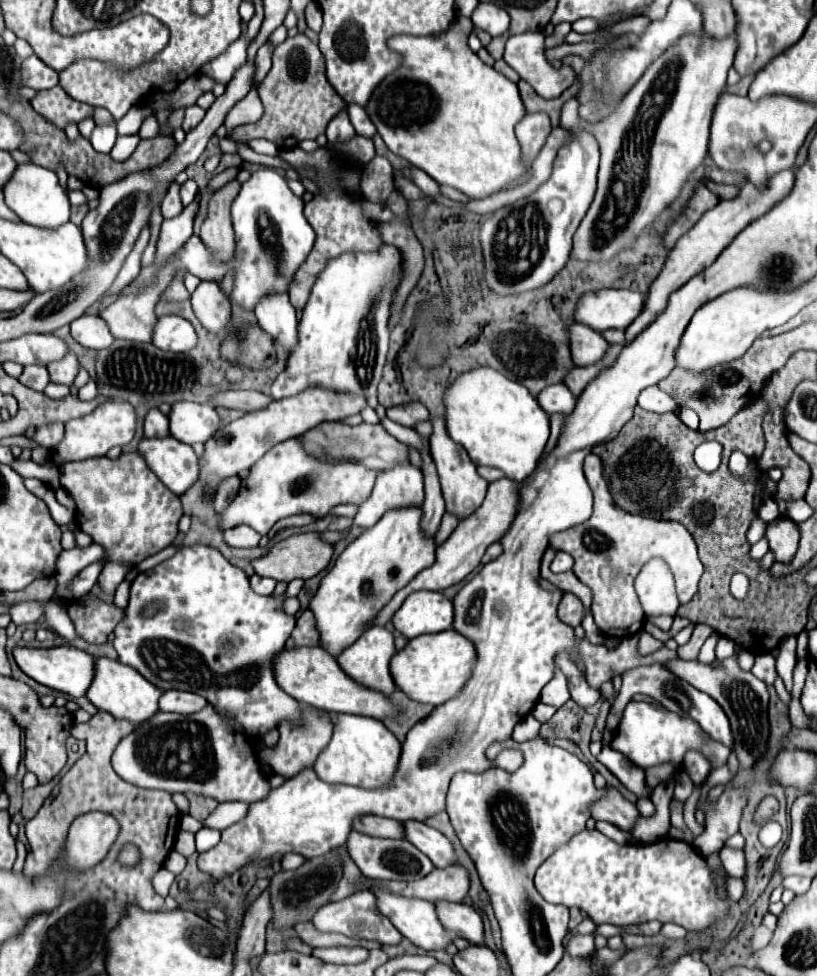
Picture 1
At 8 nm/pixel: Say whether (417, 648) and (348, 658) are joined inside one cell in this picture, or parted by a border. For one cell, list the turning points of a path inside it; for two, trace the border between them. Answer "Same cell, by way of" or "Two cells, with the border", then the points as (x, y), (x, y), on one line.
Two cells, with the border (397, 651), (397, 653), (393, 656), (393, 660), (390, 661), (390, 673), (393, 674), (394, 683), (397, 685), (397, 688)

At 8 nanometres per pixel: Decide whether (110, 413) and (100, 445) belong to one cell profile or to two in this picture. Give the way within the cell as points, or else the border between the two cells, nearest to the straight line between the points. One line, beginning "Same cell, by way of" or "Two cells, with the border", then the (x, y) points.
Same cell, by way of (104, 431)

